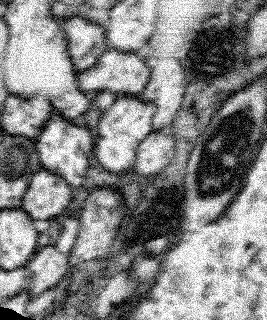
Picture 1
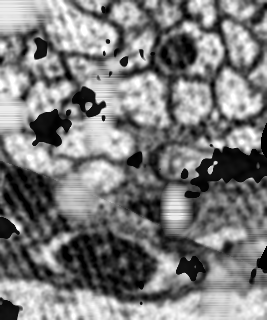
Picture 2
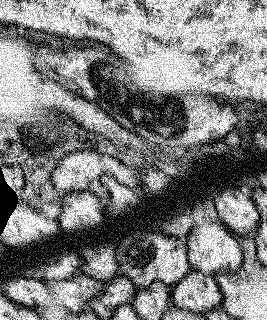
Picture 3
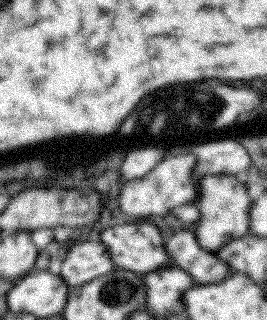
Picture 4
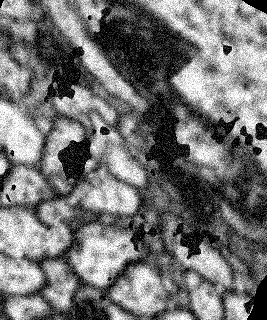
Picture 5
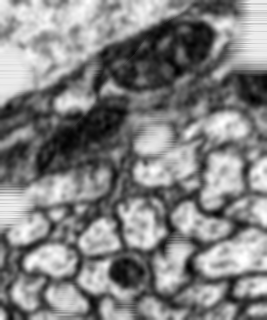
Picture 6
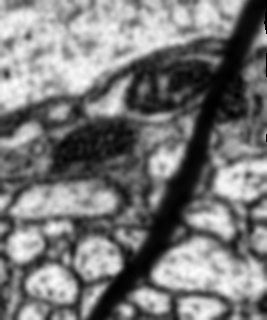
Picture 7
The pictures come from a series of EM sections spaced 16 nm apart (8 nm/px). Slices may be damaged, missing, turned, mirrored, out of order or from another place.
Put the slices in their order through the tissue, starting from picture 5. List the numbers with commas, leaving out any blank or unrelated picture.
5, 3, 6, 4, 2, 1, 7

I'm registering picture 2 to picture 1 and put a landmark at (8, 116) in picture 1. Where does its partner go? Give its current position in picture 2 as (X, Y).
(141, 34)

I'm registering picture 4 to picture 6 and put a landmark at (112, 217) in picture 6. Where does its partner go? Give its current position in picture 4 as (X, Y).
(97, 243)

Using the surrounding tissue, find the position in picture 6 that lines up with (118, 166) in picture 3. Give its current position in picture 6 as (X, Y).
(190, 128)

